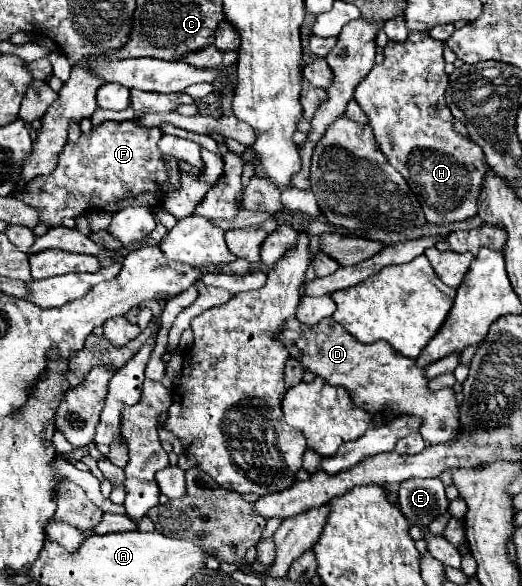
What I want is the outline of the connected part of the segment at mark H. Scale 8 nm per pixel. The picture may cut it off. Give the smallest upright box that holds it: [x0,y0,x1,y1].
[354,32,488,224]

